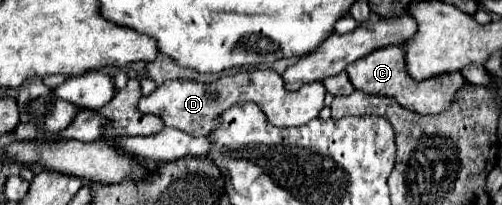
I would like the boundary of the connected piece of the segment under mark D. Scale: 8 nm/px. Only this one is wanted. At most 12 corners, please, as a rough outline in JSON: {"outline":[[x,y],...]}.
{"outline":[[275,70],[201,84],[171,80],[139,100],[167,128],[207,136],[219,116],[255,102],[273,126],[303,126],[325,88],[283,88]]}

